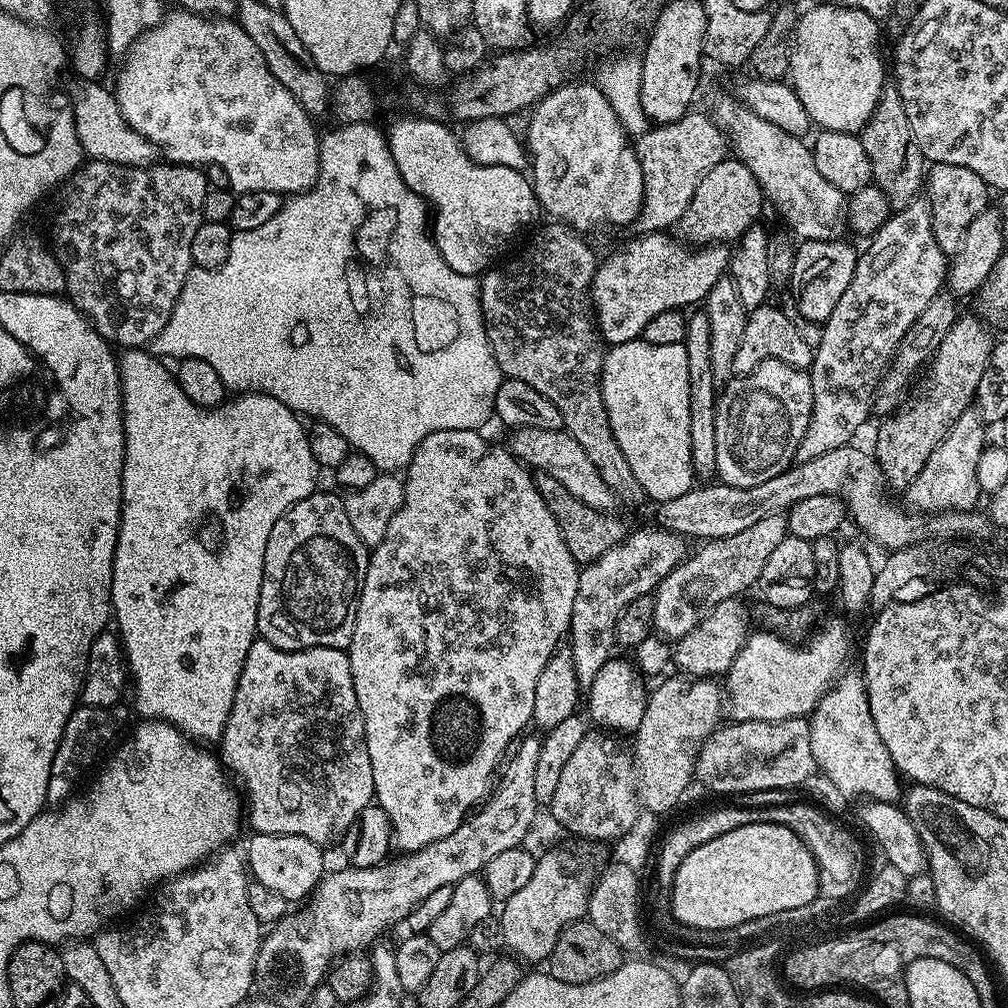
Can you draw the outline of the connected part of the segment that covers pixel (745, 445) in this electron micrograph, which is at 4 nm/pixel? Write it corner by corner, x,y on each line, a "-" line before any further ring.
767,360
762,362
748,376
736,376
727,381
725,390
722,392
722,399
716,406
716,476
721,481
730,486
738,486
739,488
749,488
750,486
758,486
762,482
766,482
769,478
774,478
779,472
785,472
787,468
792,467
796,459
796,451
798,450
798,442
802,442
802,434
806,434
806,426
812,417
812,378
811,375
803,368
795,368
786,362
778,362
777,360

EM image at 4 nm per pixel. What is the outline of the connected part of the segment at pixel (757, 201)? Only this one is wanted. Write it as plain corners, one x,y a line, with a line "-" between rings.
729,158
714,166
714,170
698,182
698,190
694,190
694,198
690,198
690,206
686,206
686,214
680,219
679,239
692,246
727,245
728,240
739,241
744,231
761,219
763,208
766,208
766,197
758,178
750,174
743,162

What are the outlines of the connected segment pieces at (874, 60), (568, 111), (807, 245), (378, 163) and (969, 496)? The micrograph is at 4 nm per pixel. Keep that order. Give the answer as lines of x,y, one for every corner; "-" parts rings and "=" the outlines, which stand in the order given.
836,2
820,4
797,19
788,76
790,85
817,129
858,134
866,122
870,122
870,114
874,114
874,106
878,106
886,87
884,60
880,57
880,27
881,21
875,20
870,14
857,8
842,8
=
565,82
553,88
530,112
532,118
528,122
526,149
537,205
552,215
549,217
575,228
581,234
588,234
599,224
631,225
644,203
644,179
642,166
630,147
629,133
624,131
622,122
618,122
618,114
614,114
614,106
606,102
606,94
602,94
595,83
572,83
=
847,239
839,240
806,240
796,248
796,257
792,263
791,287
796,287
796,308
815,326
834,314
834,306
838,306
838,298
846,286
850,286
850,278
854,278
857,249
847,244
=
369,121
336,126
333,132
320,136
320,169
315,184
306,192
289,195
281,203
278,214
274,214
270,222
258,226
258,230
235,233
230,242
230,254
226,254
223,264
217,268
193,267
166,326
162,326
162,334
152,339
150,351
157,358
193,356
202,362
210,362
210,366
218,370
218,378
222,378
225,389
236,394
265,392
278,398
278,402
301,417
313,416
313,421
329,424
338,430
338,434
346,438
349,449
370,458
381,473
399,473
407,469
414,450
426,434
434,434
434,430
483,429
483,424
493,419
502,379
500,367
486,338
477,277
455,272
446,266
430,235
429,218
427,203
402,182
397,164
390,154
387,135
381,129
379,131
=
976,410
964,412
962,418
950,426
950,434
942,438
938,450
926,458
922,474
918,474
918,478
906,490
907,503
913,509
921,508
916,510
924,514
943,514
953,510
970,512
979,505
976,503
982,499
982,493
978,486
978,464
986,447
984,431
985,422

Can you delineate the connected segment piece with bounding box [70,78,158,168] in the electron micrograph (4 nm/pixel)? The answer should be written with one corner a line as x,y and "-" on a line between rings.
79,78
73,79
70,91
70,107
74,126
78,134
78,142
82,146
85,157
94,160
105,160
111,164
122,164
125,168
146,168
158,160
158,149
142,134
138,134
122,118
122,110
118,106
115,95
103,88
103,83
89,82

